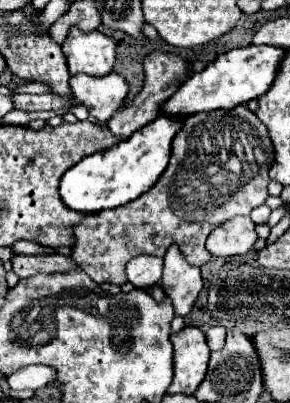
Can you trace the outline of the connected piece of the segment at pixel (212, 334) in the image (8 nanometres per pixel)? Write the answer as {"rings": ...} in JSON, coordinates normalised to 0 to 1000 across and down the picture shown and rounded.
{"rings":[[[762,809],[728,814],[714,824],[714,859],[721,859],[721,868],[734,868],[734,873],[741,868],[762,868],[769,854],[776,854],[776,819]]]}

